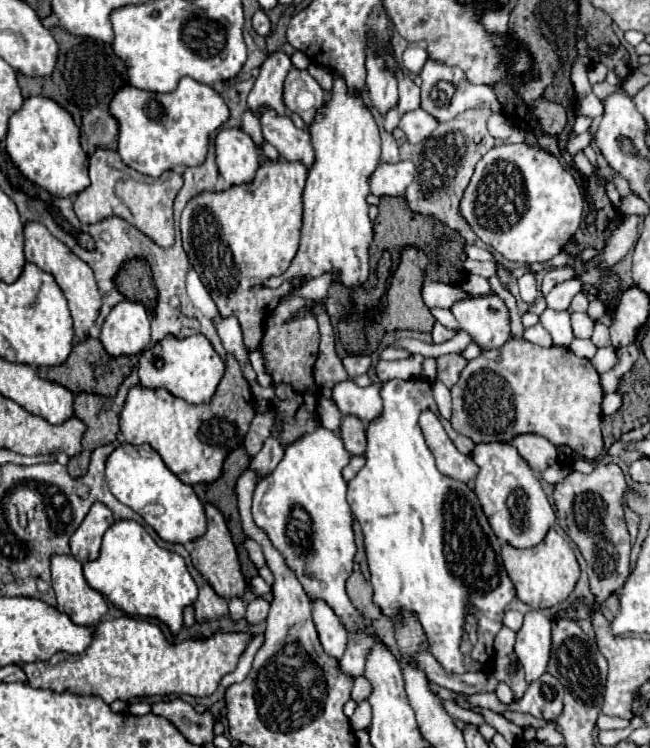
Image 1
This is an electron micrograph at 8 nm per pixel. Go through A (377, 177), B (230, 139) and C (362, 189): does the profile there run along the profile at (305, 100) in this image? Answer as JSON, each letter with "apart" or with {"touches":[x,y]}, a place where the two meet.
{"A":"apart","B":"apart","C":{"touches":[317,109]}}

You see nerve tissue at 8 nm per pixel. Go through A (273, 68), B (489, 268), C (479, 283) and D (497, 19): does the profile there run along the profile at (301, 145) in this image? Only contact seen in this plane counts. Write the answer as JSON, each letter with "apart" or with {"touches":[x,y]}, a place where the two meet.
{"A":{"touches":[271,108]},"B":"apart","C":"apart","D":"apart"}

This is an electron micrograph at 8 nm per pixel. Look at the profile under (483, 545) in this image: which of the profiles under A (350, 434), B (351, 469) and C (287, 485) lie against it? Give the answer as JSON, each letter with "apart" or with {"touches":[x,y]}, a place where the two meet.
{"A":{"touches":[366,438]},"B":{"touches":[359,469]},"C":{"touches":[348,502]}}

